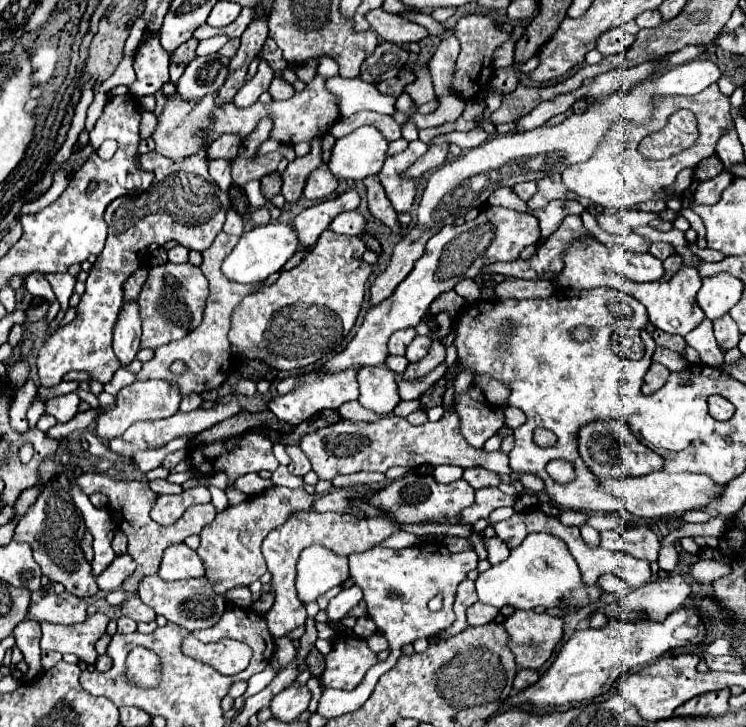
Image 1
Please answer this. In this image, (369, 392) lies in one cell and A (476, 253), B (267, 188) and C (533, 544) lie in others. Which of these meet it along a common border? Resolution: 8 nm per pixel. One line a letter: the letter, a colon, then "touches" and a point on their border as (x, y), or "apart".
A: touches (372, 365)
B: apart
C: apart

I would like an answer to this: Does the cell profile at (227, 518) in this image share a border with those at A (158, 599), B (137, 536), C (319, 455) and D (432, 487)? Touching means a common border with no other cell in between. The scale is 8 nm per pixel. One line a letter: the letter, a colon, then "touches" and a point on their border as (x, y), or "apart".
A: touches (212, 586)
B: touches (209, 522)
C: apart
D: touches (272, 530)

